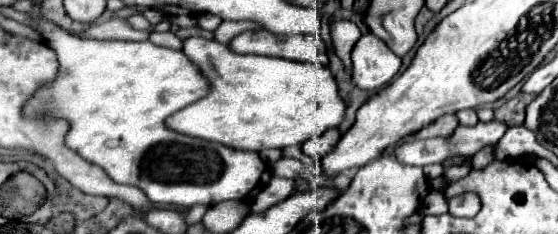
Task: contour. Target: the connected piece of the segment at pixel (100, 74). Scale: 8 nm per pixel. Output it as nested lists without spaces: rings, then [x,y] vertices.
[[[44,17],[34,18],[32,26],[41,33],[44,40],[55,50],[57,54],[58,62],[60,62],[60,70],[58,70],[58,76],[56,76],[56,82],[52,82],[50,86],[44,86],[42,90],[38,90],[38,94],[34,94],[34,98],[26,104],[26,114],[34,114],[34,116],[42,116],[42,114],[50,114],[54,118],[62,116],[70,122],[70,132],[66,134],[66,146],[72,148],[74,152],[78,152],[84,160],[104,168],[104,172],[118,184],[128,184],[128,186],[136,186],[140,188],[150,202],[154,204],[162,204],[162,206],[174,206],[174,208],[180,208],[180,206],[186,206],[186,208],[192,208],[196,204],[218,204],[218,202],[224,202],[224,200],[250,200],[254,196],[254,188],[256,188],[256,194],[258,194],[258,188],[262,190],[272,174],[268,170],[268,166],[262,162],[262,158],[258,156],[258,152],[246,152],[246,150],[234,150],[234,148],[228,148],[228,146],[222,146],[218,142],[208,142],[208,140],[198,140],[198,138],[192,138],[192,136],[186,136],[186,134],[180,134],[180,132],[174,132],[166,126],[166,118],[172,116],[174,112],[178,112],[180,108],[186,108],[188,104],[204,98],[208,92],[210,92],[210,84],[208,80],[204,78],[204,74],[198,70],[198,66],[194,66],[190,62],[190,58],[182,52],[182,50],[170,50],[170,48],[162,48],[162,46],[156,46],[152,44],[150,40],[144,40],[142,44],[135,42],[126,42],[122,40],[96,40],[90,38],[78,38],[74,34],[68,34],[66,30],[58,28],[56,24],[52,24]]]

